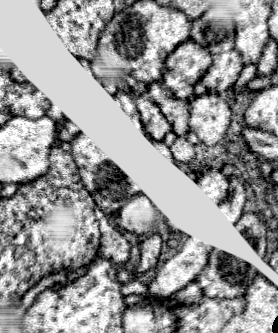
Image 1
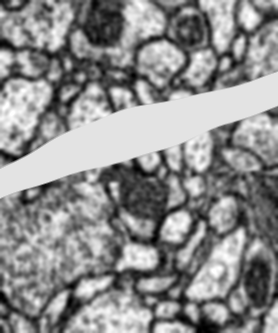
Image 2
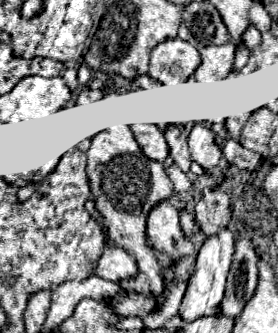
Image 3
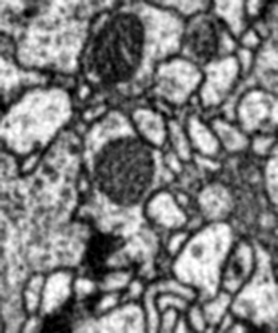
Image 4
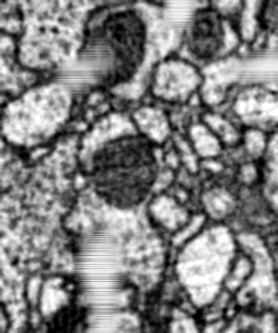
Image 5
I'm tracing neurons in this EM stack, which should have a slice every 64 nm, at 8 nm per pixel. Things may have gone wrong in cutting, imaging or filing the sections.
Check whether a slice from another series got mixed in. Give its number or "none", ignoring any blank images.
none

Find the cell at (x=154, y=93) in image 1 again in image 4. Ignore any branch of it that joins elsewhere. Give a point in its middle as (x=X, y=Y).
(x=178, y=136)

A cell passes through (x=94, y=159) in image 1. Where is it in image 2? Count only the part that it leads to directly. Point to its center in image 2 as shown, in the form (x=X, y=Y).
(x=143, y=193)

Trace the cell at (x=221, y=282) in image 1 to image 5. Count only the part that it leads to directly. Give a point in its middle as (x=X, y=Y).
(x=242, y=268)

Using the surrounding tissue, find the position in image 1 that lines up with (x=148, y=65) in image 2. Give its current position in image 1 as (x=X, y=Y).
(x=173, y=76)

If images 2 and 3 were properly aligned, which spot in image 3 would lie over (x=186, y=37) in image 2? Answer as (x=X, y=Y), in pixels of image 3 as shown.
(x=198, y=33)

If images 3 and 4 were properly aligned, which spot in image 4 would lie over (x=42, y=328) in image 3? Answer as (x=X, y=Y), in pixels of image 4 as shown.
(x=39, y=311)

